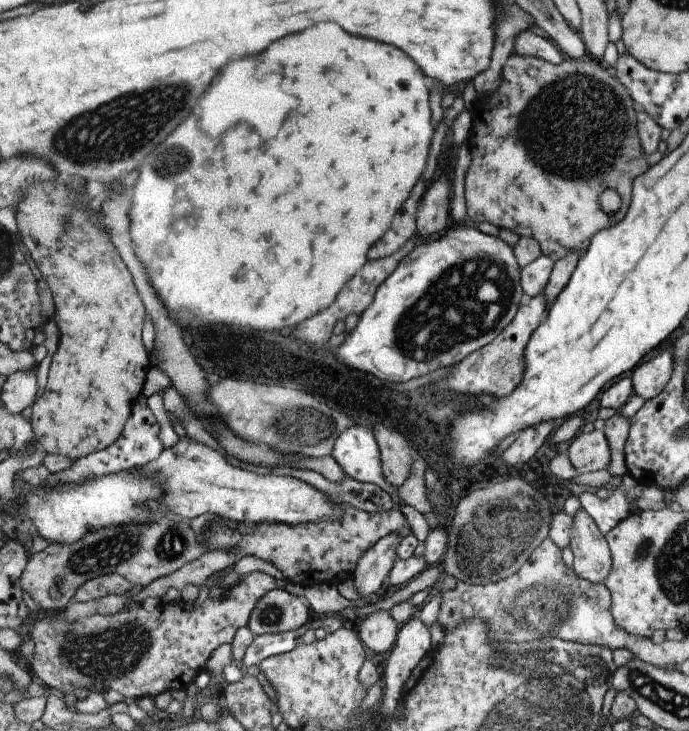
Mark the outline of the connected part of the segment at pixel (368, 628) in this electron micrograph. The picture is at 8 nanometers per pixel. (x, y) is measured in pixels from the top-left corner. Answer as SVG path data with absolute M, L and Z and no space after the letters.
M375 612L361 620L361 640L375 654L391 654L399 638L399 624L393 620L391 612Z

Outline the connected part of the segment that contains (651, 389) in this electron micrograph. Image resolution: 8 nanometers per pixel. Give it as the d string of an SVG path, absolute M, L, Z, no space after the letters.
M663 350L655 358L635 366L629 374L633 394L639 396L641 400L651 400L651 398L659 396L659 392L669 382L671 362L673 362L671 350Z

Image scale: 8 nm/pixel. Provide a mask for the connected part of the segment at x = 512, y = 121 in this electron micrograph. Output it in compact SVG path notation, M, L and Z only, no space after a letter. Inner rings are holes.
M515 52L505 66L505 80L503 80L503 86L499 88L499 92L489 96L489 98L479 98L477 102L479 104L473 110L477 134L473 134L473 138L471 138L475 160L473 160L473 166L469 166L467 176L465 176L467 216L477 224L489 222L489 224L495 224L499 228L509 228L519 238L535 238L541 244L543 254L549 256L553 262L567 256L567 252L577 252L579 256L583 256L583 252L587 250L591 240L599 232L603 232L603 228L611 228L613 224L617 224L625 216L625 210L627 210L627 204L629 204L631 182L633 182L635 176L639 176L641 172L647 170L647 154L641 150L637 130L635 130L635 112L639 108L635 108L635 104L631 102L629 92L619 84L619 80L613 76L613 70L609 70L605 64L595 64L591 60L571 60L571 58L567 58L561 64L553 66L553 64L545 62L543 58L521 56L519 52ZM603 190L615 190L619 194L619 198L621 198L619 212L605 214L599 208L599 194Z

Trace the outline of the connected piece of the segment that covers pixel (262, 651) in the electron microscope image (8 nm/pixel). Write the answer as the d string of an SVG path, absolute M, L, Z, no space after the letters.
M297 632L259 636L259 638L255 640L255 644L251 644L251 648L247 650L245 660L243 660L243 668L261 666L267 658L271 658L271 656L281 656L281 654L289 654L289 652L295 650L299 644L301 644L301 638L299 638Z

